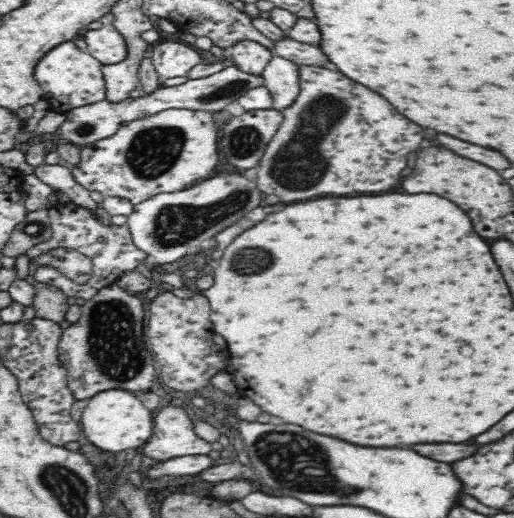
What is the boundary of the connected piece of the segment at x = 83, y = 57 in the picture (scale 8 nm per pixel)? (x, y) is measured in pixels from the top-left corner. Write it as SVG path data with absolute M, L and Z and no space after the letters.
M73 41L58 44L49 50L36 64L34 78L38 81L43 90L43 99L49 103L49 110L52 112L65 113L73 108L92 104L106 99L106 81L102 72L103 64L96 60L90 53L82 51Z

